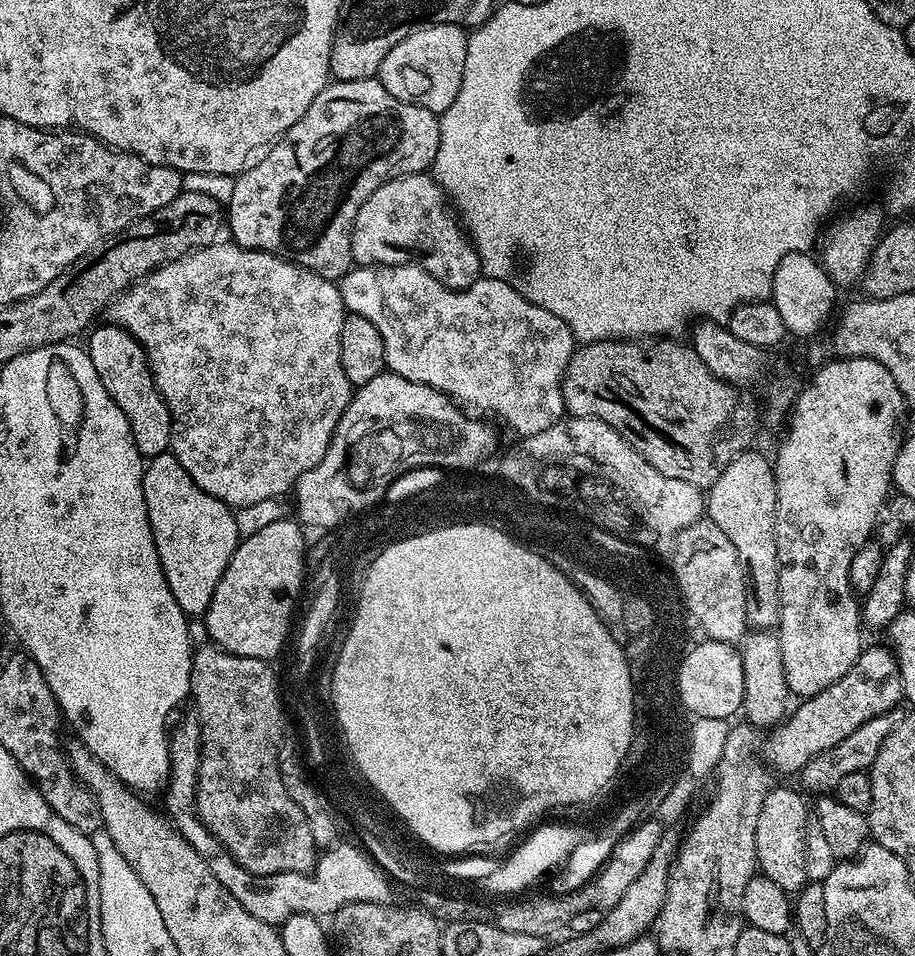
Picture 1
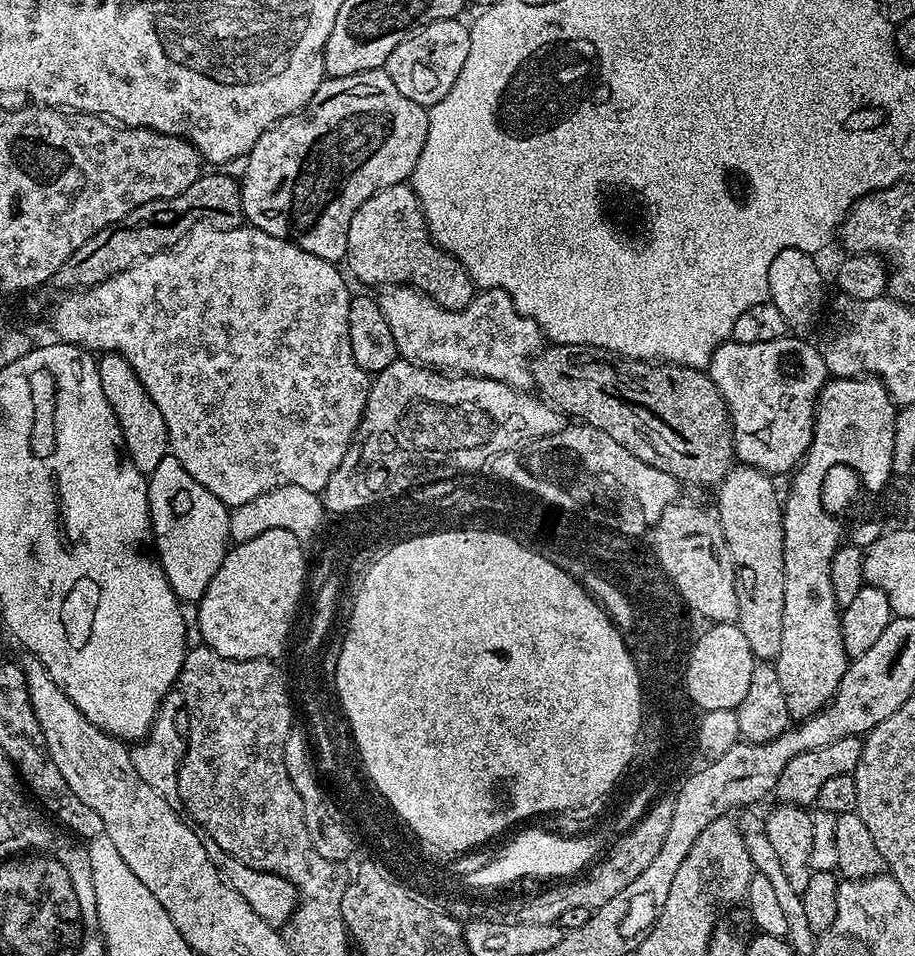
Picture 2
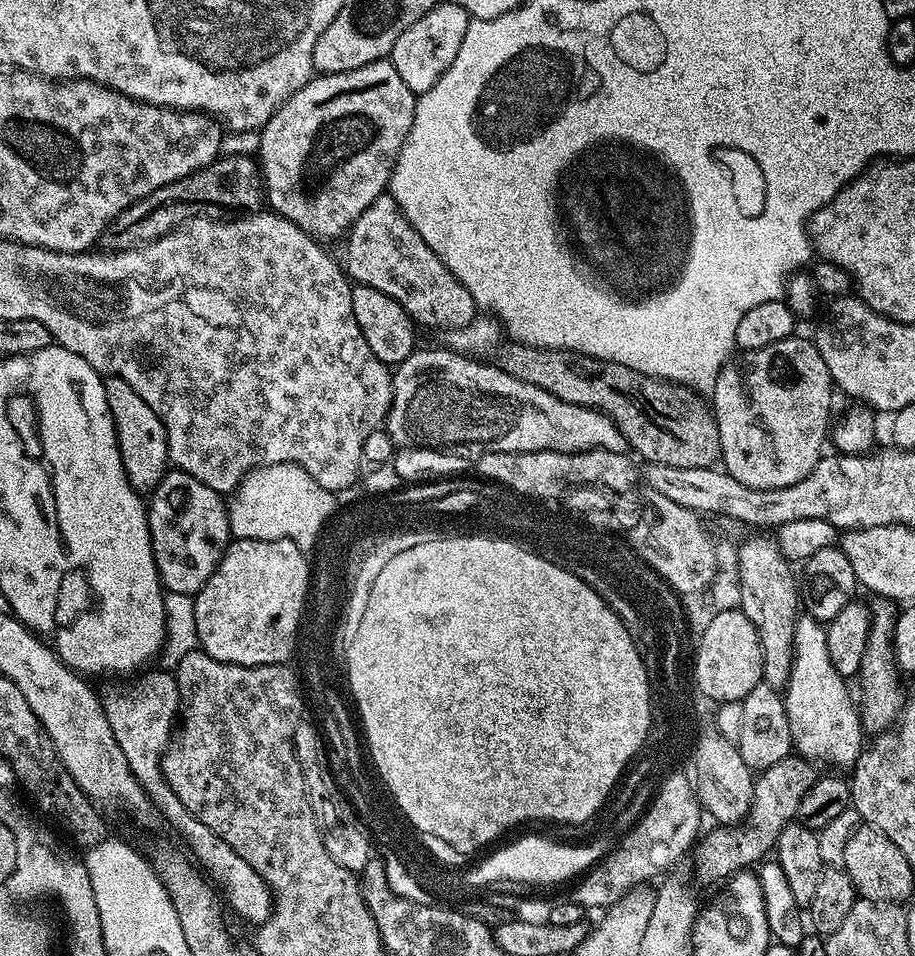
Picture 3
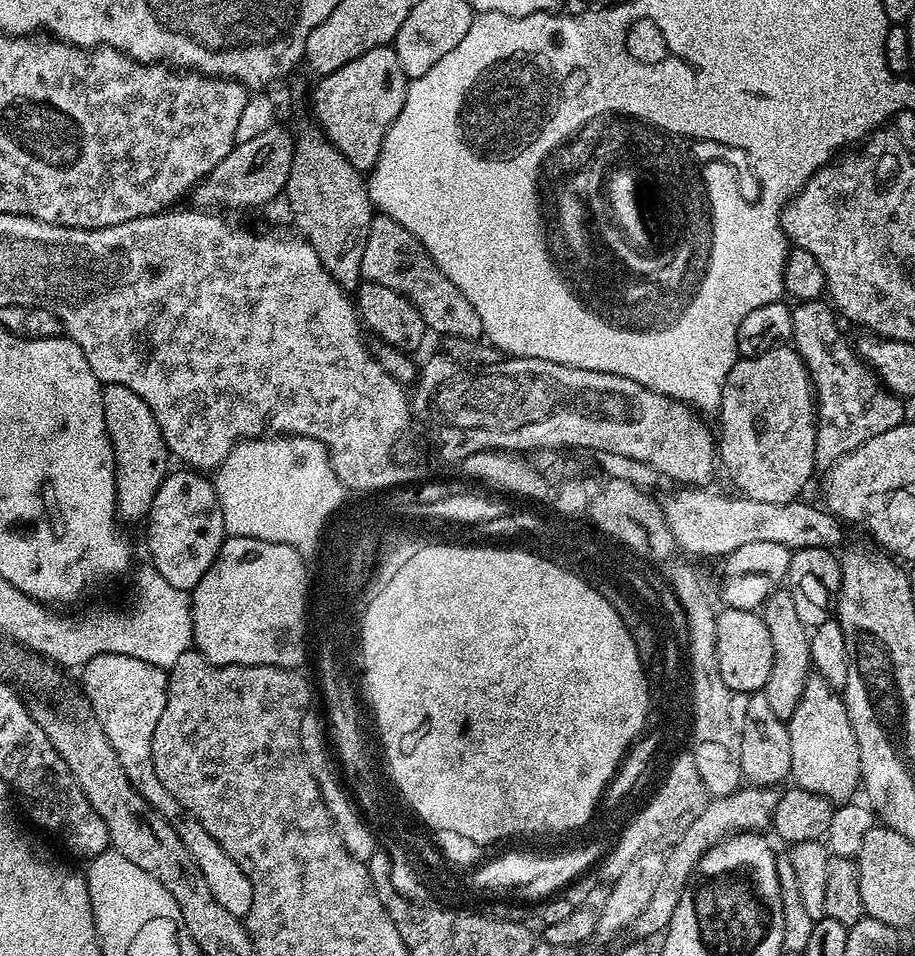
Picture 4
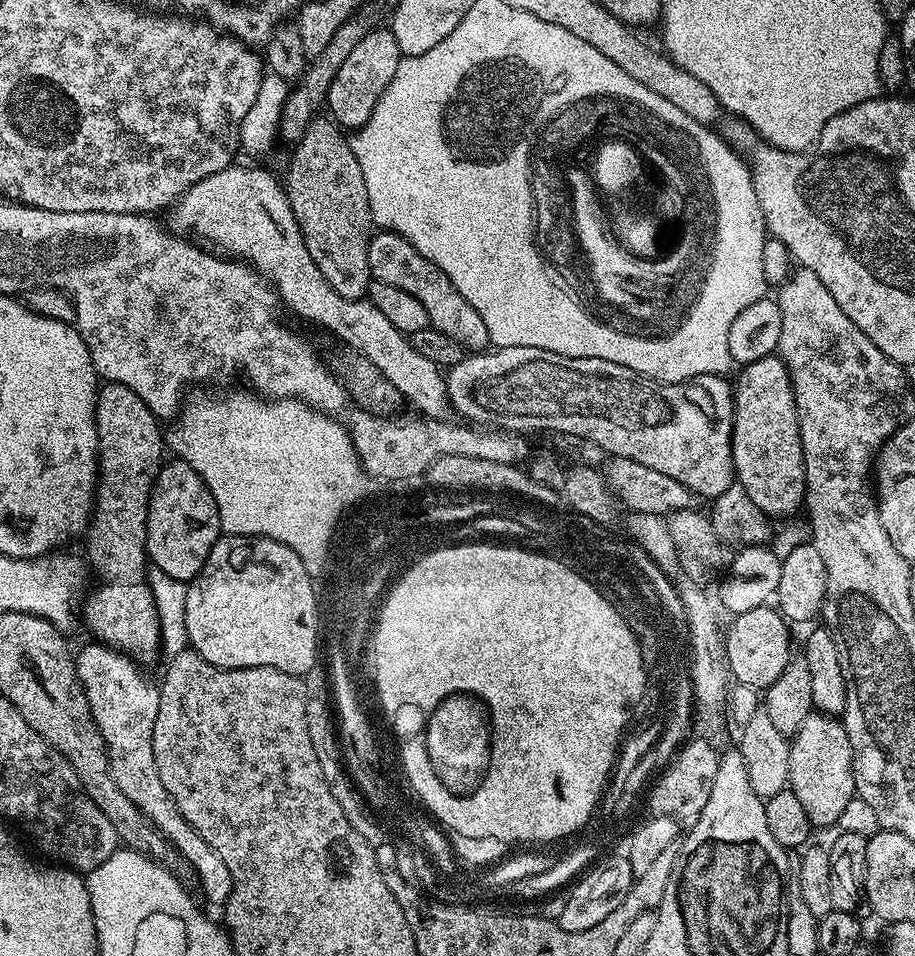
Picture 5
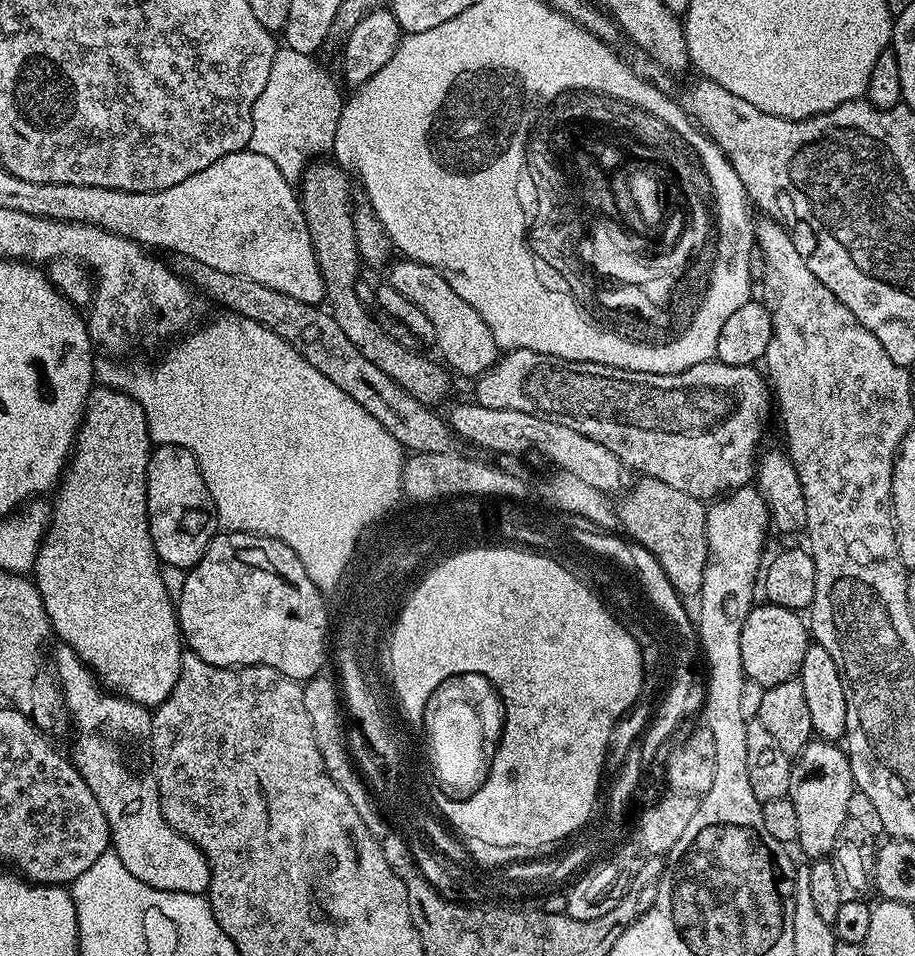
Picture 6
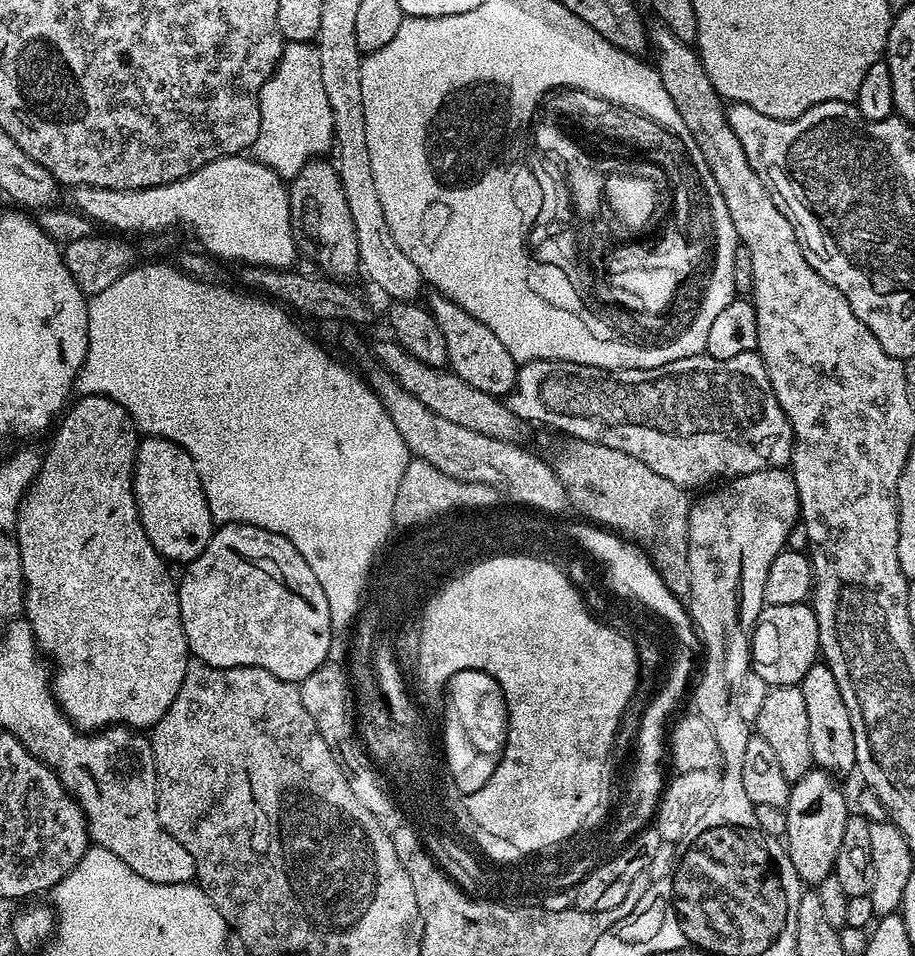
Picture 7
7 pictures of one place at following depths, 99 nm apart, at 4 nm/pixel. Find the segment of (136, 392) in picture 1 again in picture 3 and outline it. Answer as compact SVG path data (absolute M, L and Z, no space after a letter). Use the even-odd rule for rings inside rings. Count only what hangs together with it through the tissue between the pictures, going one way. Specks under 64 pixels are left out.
M107 377L104 380L104 389L106 406L110 406L110 414L114 418L122 466L126 470L128 481L137 492L151 494L155 492L160 485L160 479L170 468L166 430L158 414L154 414L154 410L150 410L150 406L146 406L146 401L127 382L122 382L122 378Z

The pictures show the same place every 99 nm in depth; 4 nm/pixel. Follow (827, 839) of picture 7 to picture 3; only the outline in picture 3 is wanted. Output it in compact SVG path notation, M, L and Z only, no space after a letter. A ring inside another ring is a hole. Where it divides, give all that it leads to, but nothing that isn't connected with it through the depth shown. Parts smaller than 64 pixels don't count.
M801 615L794 626L794 650L788 683L782 689L786 718L790 721L792 747L806 760L817 765L833 764L833 769L848 770L855 764L866 744L866 733L860 723L860 712L854 692L848 689L849 681L838 670L834 670L834 662L830 662L830 652L826 647L827 627L813 616Z

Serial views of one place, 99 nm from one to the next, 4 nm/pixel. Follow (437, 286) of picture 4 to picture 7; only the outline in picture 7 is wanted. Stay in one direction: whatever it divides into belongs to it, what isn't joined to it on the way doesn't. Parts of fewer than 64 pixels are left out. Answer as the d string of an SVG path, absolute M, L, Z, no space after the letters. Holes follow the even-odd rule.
M432 294L426 300L428 313L438 322L438 330L442 330L442 338L446 338L446 354L448 355L447 367L456 373L462 382L470 382L474 390L482 390L482 394L507 397L516 384L516 369L518 362L498 342L498 334L490 330L490 326L482 326L476 318L466 314L462 306L458 306L450 298L439 294Z

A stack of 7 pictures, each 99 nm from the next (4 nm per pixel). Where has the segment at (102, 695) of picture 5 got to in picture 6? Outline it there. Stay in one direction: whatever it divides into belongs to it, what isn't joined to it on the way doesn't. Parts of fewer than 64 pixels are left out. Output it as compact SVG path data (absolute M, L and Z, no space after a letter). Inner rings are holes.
M57 643L55 647L50 652L50 664L60 685L67 715L76 719L76 745L70 751L70 759L86 786L90 786L94 798L98 798L102 814L106 814L111 851L116 853L122 866L134 874L134 878L151 888L195 896L207 893L210 866L206 854L202 854L194 842L175 832L162 814L156 772L152 769L152 712L143 704L135 704L125 696L105 690L91 668L74 654L68 644Z

